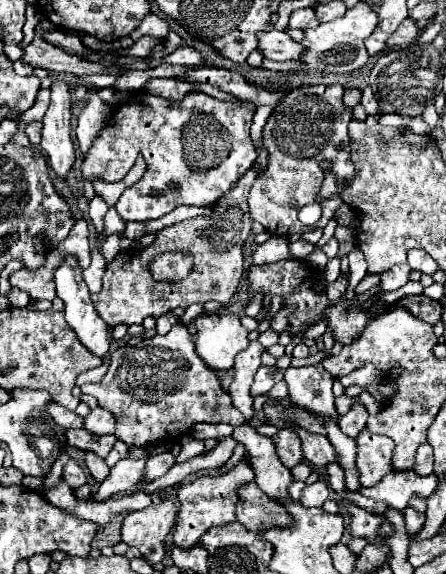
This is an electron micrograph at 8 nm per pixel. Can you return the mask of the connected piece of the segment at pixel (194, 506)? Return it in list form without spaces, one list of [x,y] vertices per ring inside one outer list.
[[[243,456],[237,466],[233,466],[229,472],[219,474],[219,476],[201,476],[195,482],[183,484],[179,488],[179,502],[181,508],[177,512],[177,522],[173,528],[173,542],[179,548],[193,548],[197,546],[197,542],[201,540],[201,536],[211,528],[211,526],[221,526],[221,524],[229,524],[235,518],[235,508],[237,508],[237,500],[239,500],[239,488],[253,482],[255,480],[255,472],[251,468],[251,462]]]

